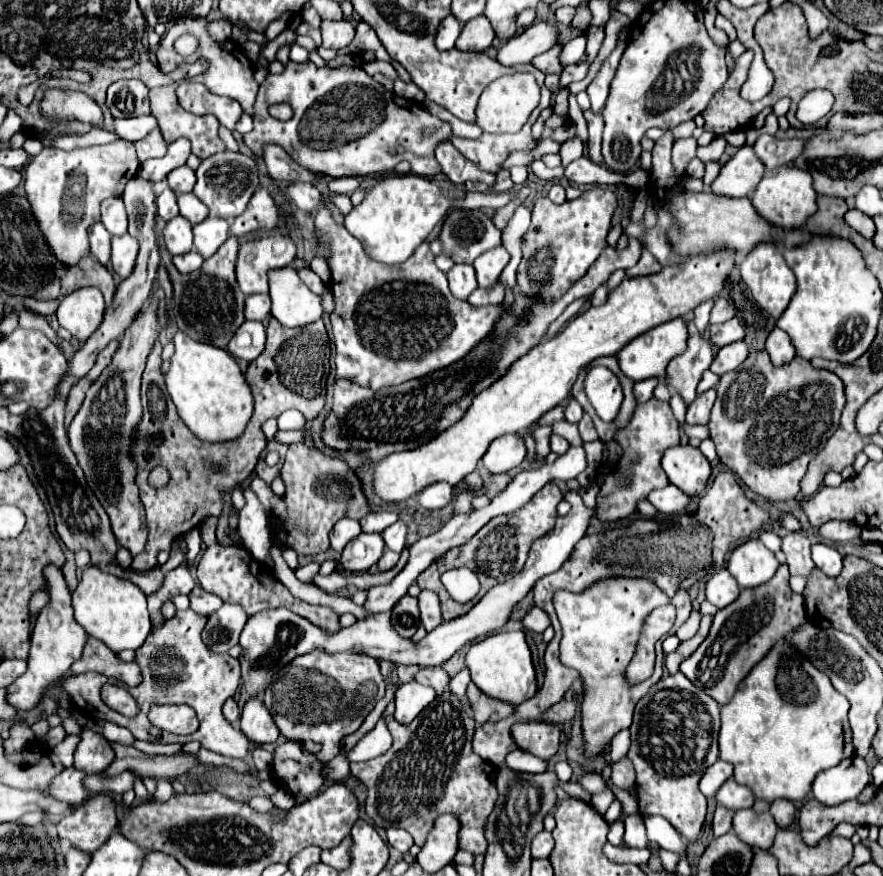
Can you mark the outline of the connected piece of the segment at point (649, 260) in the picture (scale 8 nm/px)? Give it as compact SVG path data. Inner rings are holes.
M642 244L642 256L640 256L640 260L638 260L636 266L632 266L632 268L626 270L626 276L630 276L630 278L634 278L634 276L646 276L646 274L656 274L660 270L662 270L662 266L658 264L658 260Z

